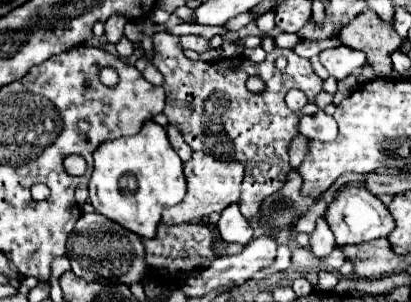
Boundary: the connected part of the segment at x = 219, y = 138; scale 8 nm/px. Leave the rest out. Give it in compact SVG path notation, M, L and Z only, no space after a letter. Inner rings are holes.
M161 30L151 36L153 40L153 66L163 74L163 90L167 94L165 116L171 126L175 126L185 142L197 150L211 154L213 158L227 162L237 160L245 166L245 178L241 188L239 208L245 218L253 218L259 210L261 200L277 192L287 174L289 166L289 144L299 134L299 118L317 112L315 96L323 90L323 80L313 72L307 58L297 56L293 50L275 48L267 54L263 64L255 64L245 56L223 58L217 62L191 62L185 58L179 36ZM279 56L287 58L287 66L279 70L275 60ZM251 76L265 80L265 90L255 94L245 82ZM291 90L303 90L307 94L307 106L301 112L293 112L285 104L285 94Z

